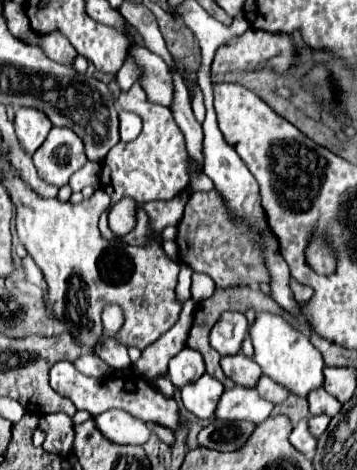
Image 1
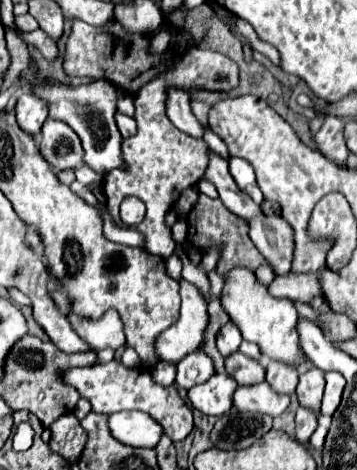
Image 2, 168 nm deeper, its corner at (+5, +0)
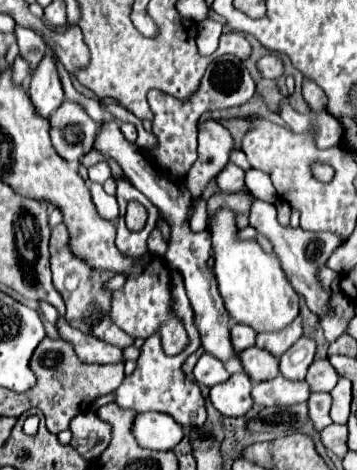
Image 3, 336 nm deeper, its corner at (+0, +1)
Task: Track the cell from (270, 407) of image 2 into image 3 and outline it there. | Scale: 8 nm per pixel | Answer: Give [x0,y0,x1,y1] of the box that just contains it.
[251,374,309,406]

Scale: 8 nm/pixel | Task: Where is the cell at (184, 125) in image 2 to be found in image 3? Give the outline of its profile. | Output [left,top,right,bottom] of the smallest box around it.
[187,120,231,198]

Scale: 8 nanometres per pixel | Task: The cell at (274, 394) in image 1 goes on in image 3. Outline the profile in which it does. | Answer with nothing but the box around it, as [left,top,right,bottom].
[279,338,315,382]

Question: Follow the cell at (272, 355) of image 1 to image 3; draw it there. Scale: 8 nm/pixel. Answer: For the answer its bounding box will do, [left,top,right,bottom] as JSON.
[207,210,299,332]

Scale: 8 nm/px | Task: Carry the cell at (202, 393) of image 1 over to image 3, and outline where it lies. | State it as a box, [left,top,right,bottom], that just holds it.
[209,372,253,416]

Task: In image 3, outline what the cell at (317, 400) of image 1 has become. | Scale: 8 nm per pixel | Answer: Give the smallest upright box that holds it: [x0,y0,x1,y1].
[307,360,339,392]

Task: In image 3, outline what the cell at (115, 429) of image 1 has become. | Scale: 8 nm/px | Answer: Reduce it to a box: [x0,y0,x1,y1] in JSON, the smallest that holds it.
[133,412,183,450]

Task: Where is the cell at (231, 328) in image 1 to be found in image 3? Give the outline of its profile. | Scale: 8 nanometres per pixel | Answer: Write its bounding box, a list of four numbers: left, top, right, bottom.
[231,324,257,352]

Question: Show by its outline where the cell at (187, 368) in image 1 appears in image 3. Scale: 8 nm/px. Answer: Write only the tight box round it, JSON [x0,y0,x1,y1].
[193,354,229,388]

